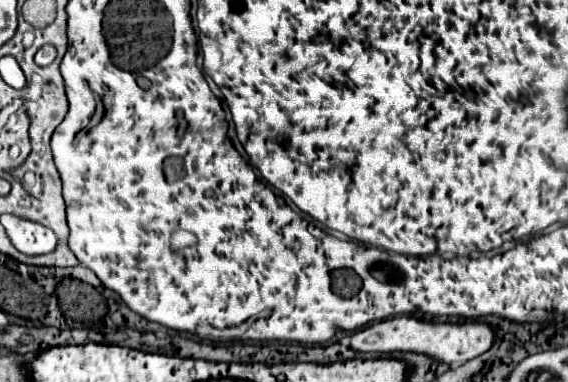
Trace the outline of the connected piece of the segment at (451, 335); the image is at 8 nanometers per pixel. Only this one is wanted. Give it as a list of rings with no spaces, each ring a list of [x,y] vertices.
[[[393,317],[387,321],[373,323],[349,337],[349,347],[361,353],[391,353],[391,351],[411,351],[423,353],[437,363],[455,365],[479,357],[493,343],[493,333],[489,333],[487,323],[429,323],[415,317]]]

